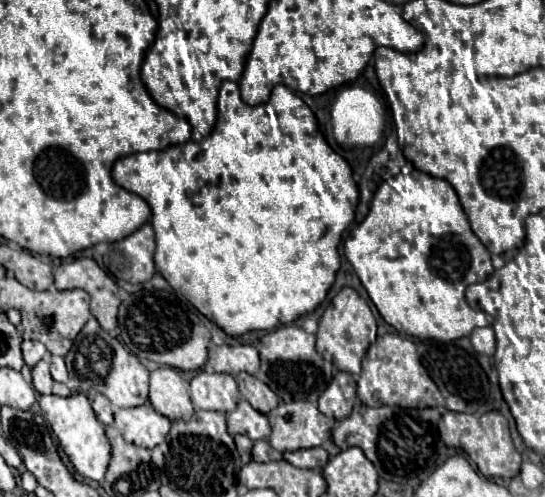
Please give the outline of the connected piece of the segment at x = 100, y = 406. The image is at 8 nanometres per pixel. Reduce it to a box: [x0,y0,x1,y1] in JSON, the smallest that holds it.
[93,394,113,424]

